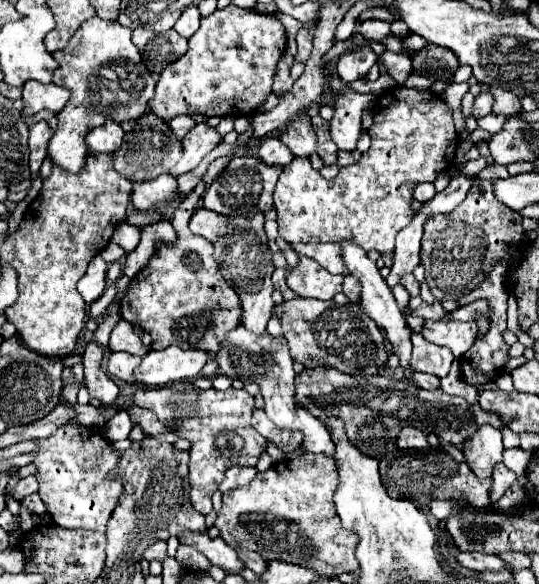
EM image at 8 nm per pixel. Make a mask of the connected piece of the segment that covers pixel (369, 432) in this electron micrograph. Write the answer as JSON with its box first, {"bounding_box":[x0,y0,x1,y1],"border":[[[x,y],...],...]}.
{"bounding_box":[295,368,503,458],"border":[[[307,368],[295,376],[297,404],[305,406],[323,424],[329,416],[337,416],[345,422],[345,434],[357,450],[373,458],[383,458],[397,448],[397,434],[405,426],[435,434],[443,442],[461,444],[483,424],[503,426],[497,414],[483,412],[479,406],[471,406],[461,396],[449,396],[437,390],[425,390],[407,382],[393,382],[383,376],[349,376],[339,370]]]}

